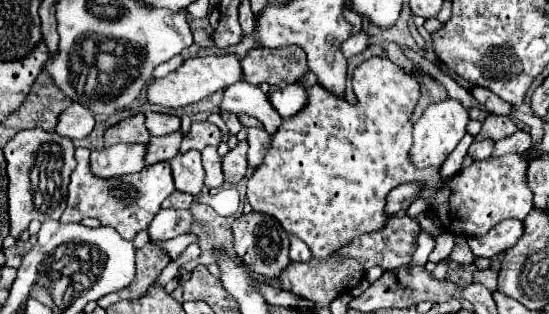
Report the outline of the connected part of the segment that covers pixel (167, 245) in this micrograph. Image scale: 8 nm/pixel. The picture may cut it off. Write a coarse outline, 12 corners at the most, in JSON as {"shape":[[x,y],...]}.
{"shape":[[183,234],[168,242],[154,244],[168,250],[172,258],[186,250],[198,238],[193,234]]}

